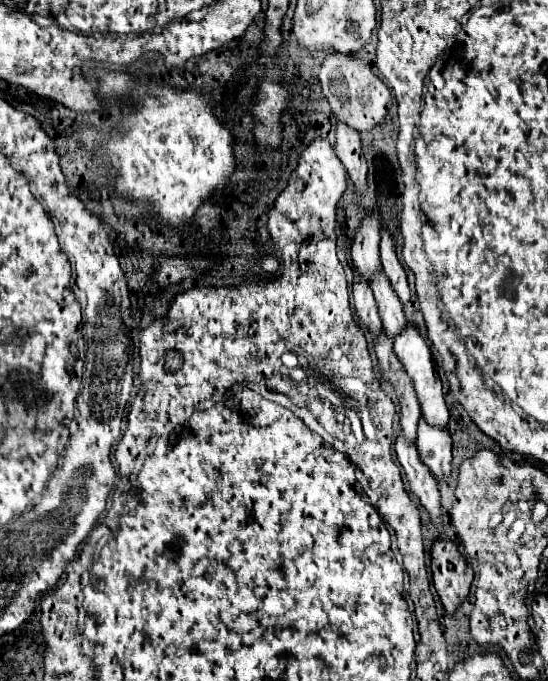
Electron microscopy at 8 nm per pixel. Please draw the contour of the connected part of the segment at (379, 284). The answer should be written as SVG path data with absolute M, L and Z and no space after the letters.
M383 270L373 276L371 288L373 288L375 300L377 300L377 306L379 306L379 316L381 316L383 328L391 338L395 338L405 326L403 304L397 298L397 294L393 292L393 288L389 284L389 278L385 276Z

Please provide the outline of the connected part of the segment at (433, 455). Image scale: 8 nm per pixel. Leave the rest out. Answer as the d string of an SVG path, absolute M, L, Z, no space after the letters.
M419 418L417 426L417 450L421 460L437 480L451 474L451 434L439 426L431 426L425 418Z

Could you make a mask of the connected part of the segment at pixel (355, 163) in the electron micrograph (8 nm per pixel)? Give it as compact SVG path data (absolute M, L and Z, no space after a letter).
M337 122L337 140L335 140L335 152L345 164L345 170L355 184L357 192L361 194L367 186L367 160L361 150L361 138L359 132L347 126L345 122Z

